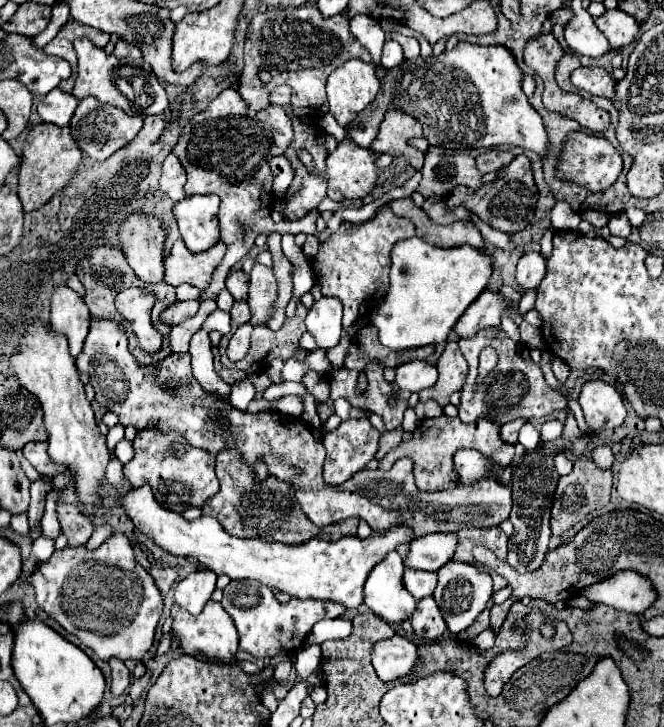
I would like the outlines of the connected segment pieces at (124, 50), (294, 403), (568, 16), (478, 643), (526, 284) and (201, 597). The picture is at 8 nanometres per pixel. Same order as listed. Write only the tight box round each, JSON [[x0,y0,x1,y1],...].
[[113,40,141,60],[271,396,303,418],[549,8,574,26],[472,628,495,650],[517,252,545,290],[175,570,217,614]]

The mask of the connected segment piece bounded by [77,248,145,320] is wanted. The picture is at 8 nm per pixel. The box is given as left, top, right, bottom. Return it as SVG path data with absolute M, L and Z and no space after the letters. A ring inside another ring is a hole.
M97 248L93 250L93 254L85 260L79 262L77 266L77 276L81 280L81 284L85 286L87 294L85 294L85 304L91 312L93 318L109 318L109 320L117 320L117 310L115 310L115 296L117 296L117 288L129 288L129 286L145 286L135 274L133 268L129 266L125 254L121 250L113 250L113 248Z

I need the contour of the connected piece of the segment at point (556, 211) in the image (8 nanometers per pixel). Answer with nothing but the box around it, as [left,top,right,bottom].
[551,202,581,232]

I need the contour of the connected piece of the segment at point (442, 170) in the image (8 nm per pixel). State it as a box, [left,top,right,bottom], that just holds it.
[417,154,483,198]

